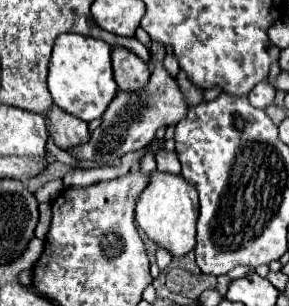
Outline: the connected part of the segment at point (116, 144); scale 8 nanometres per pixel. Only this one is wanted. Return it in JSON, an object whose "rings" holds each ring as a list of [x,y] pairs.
{"rings":[[[152,40],[150,52],[152,52],[152,60],[156,64],[152,70],[150,82],[138,92],[122,92],[120,90],[114,96],[114,102],[110,102],[110,106],[106,108],[106,114],[102,114],[102,126],[98,126],[92,132],[92,136],[86,144],[72,148],[70,150],[72,156],[82,158],[82,160],[102,162],[102,164],[116,164],[126,152],[142,150],[144,146],[148,146],[156,138],[156,130],[160,126],[170,126],[170,124],[176,124],[182,118],[186,118],[188,104],[178,88],[178,82],[162,66],[162,60],[164,60],[162,42]]]}

